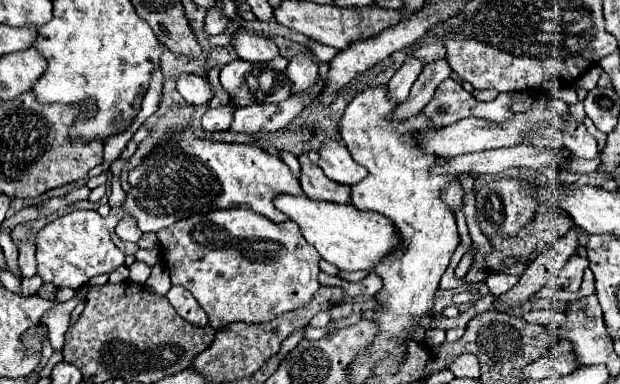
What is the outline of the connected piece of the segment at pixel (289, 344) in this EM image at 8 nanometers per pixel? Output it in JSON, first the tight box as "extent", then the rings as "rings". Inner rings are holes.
{"extent":[277,327,307,360],"rings":[[[307,327],[301,328],[300,330],[292,333],[283,343],[281,349],[277,353],[277,356],[282,360],[287,353],[294,349],[298,343],[303,339],[303,333]]]}

